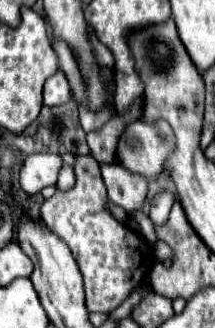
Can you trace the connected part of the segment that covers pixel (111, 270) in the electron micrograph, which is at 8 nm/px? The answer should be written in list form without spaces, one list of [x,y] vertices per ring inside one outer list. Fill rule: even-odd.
[[[82,155],[76,159],[76,187],[62,193],[58,191],[54,197],[42,203],[42,219],[46,221],[50,231],[66,241],[70,247],[80,273],[84,277],[86,305],[88,311],[114,311],[142,281],[140,271],[140,245],[146,241],[136,235],[132,229],[124,227],[124,223],[116,221],[108,211],[108,193],[104,181],[100,177],[98,161],[92,155]],[[126,269],[138,269],[130,277],[126,277]]]

